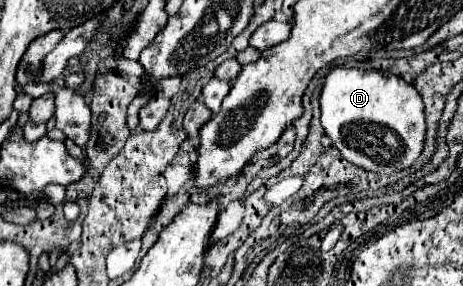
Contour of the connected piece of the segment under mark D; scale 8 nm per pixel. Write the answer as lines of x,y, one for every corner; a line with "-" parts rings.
334,68
326,78
320,92
320,112
322,126
326,136
332,138
334,146
340,154
374,174
392,174
396,170
404,170
412,166
424,144
424,106
422,98
412,84
406,84
400,76
382,70
362,70
362,68

